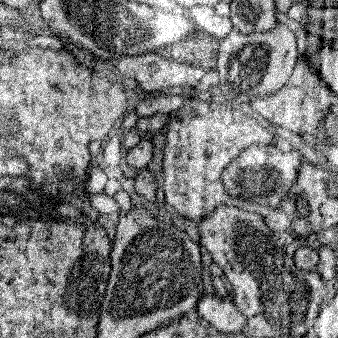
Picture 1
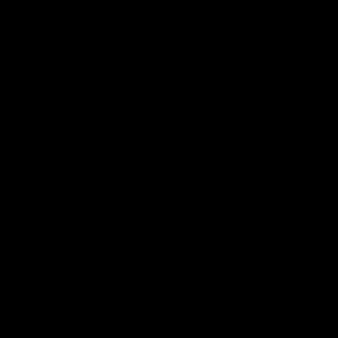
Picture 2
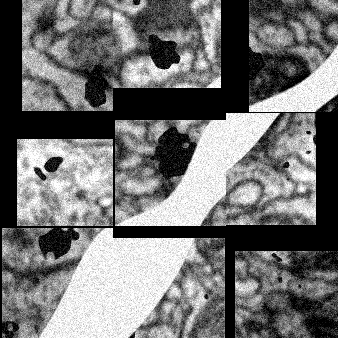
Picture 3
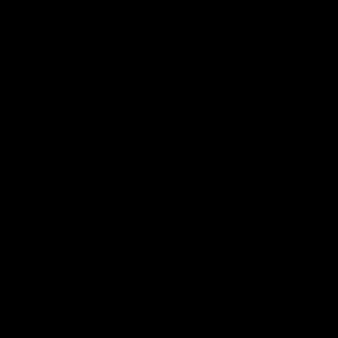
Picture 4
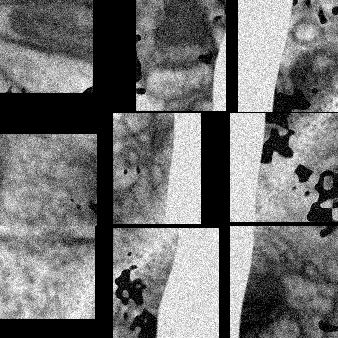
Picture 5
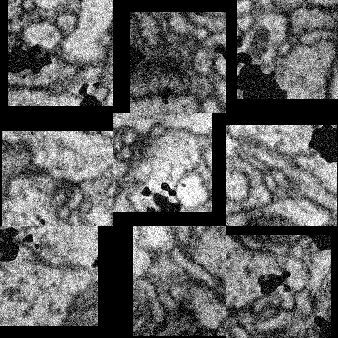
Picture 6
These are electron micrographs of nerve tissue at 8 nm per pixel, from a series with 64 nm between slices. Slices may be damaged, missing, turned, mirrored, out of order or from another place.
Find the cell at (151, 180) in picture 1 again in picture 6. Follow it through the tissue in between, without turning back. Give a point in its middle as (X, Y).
(113, 170)

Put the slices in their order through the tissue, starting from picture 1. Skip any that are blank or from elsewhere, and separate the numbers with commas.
1, 3, 5, 6

